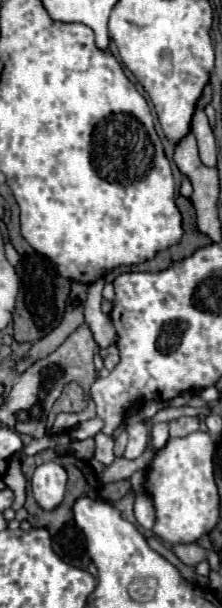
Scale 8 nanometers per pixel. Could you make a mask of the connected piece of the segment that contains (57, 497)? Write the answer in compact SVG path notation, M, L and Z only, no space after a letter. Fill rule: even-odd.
M57 463L39 465L31 481L35 501L45 511L57 509L65 497L65 483L67 483L67 473L61 465Z

